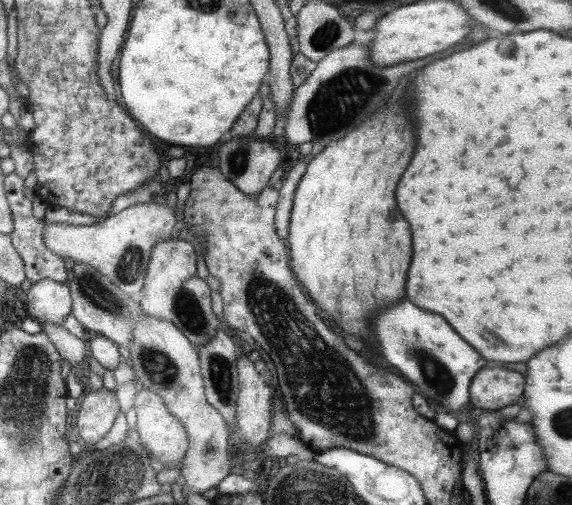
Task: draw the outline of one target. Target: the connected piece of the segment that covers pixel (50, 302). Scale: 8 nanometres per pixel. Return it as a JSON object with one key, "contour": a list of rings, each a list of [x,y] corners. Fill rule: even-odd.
{"contour":[[[45,278],[32,284],[27,290],[27,306],[30,317],[44,324],[53,322],[62,325],[71,313],[71,294],[65,283],[55,283],[53,278]]]}

